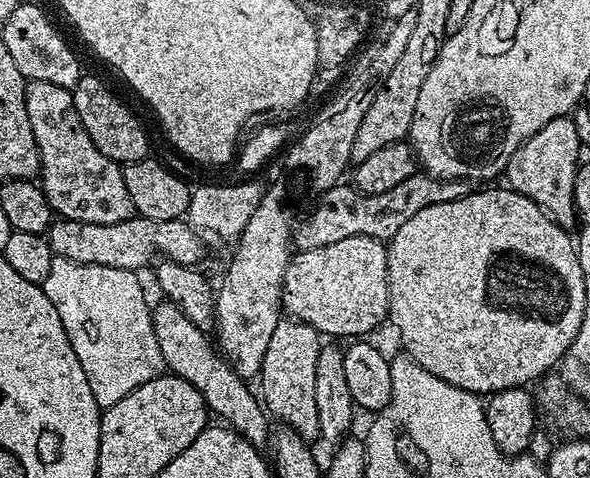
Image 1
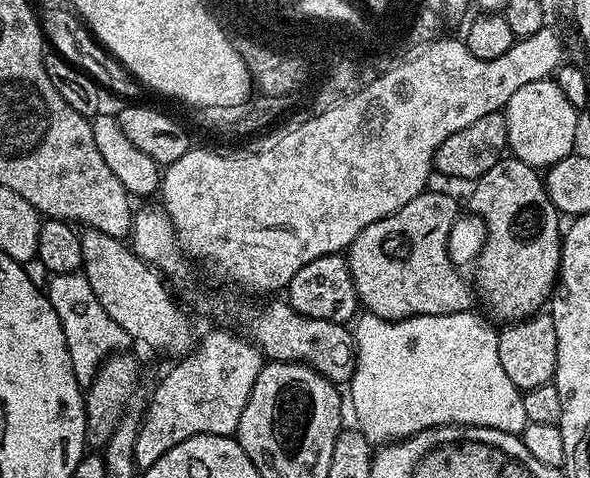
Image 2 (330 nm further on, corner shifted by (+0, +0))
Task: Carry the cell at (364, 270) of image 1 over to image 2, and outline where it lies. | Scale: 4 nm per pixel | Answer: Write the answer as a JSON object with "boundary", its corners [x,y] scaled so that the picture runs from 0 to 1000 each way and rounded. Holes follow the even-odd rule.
{"boundary":[[[707,406],[658,450],[614,473],[586,506],[580,529],[598,630],[608,642],[612,636],[625,663],[651,678],[781,651],[788,613],[780,613],[753,554],[753,483],[764,460],[766,435],[756,412]]]}

